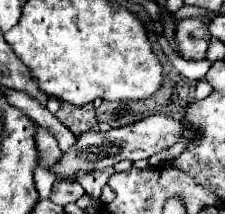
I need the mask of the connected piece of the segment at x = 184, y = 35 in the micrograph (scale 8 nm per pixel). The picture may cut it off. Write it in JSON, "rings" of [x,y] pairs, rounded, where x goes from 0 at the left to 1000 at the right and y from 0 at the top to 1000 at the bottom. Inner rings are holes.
{"rings":[[[813,89],[778,126],[778,182],[796,210],[796,257],[831,285],[884,285],[911,266],[929,210],[929,98],[920,89]]]}

